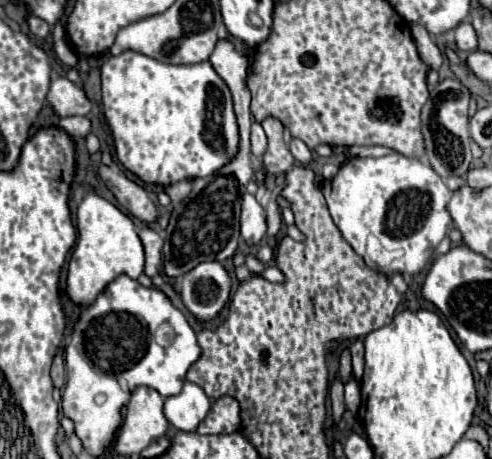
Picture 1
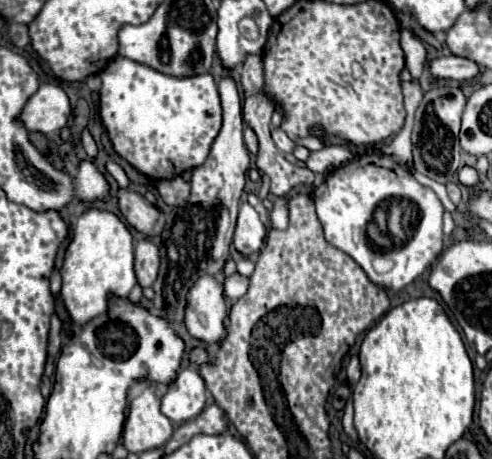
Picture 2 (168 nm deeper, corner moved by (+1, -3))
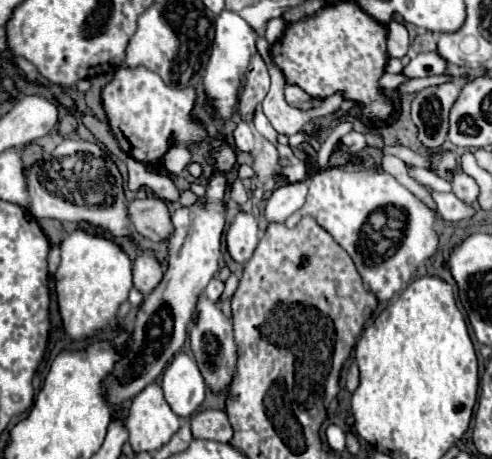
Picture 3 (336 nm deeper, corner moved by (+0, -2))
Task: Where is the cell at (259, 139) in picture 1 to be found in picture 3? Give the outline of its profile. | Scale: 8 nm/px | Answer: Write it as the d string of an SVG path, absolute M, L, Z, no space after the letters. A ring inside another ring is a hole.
M238 122L236 130L234 130L234 144L236 144L236 150L252 152L252 148L254 148L254 134L252 134L252 128L250 128L248 122Z

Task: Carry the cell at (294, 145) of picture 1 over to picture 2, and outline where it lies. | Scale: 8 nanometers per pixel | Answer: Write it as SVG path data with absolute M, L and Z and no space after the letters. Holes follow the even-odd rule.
M273 129L273 141L275 141L275 145L277 145L283 153L293 153L293 149L295 149L295 141L291 141L291 139L285 135L285 131L281 131L281 129Z

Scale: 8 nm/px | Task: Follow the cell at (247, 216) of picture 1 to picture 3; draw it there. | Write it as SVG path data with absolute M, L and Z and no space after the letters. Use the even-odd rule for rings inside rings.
M238 214L228 232L226 232L226 246L228 254L234 262L246 264L254 254L258 244L258 222L252 214Z

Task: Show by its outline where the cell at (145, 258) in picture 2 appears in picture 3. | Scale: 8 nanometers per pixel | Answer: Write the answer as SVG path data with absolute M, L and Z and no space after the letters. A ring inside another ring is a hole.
M142 252L134 266L132 266L132 276L134 276L134 288L140 290L144 296L150 294L150 290L154 290L154 286L158 286L158 282L162 280L162 266L158 264L158 260L154 258L154 254L150 252Z

